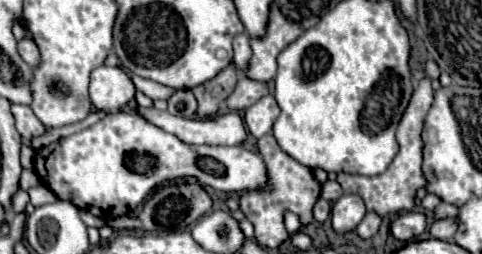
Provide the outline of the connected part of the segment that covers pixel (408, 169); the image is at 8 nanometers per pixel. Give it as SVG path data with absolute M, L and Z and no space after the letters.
M424 78L420 80L418 88L414 90L414 96L398 124L396 130L396 140L400 144L400 152L392 160L386 172L378 176L358 176L358 174L338 174L338 184L342 186L344 192L348 194L358 194L362 196L364 204L368 210L374 210L382 218L400 212L408 212L414 208L414 198L420 188L426 186L426 178L422 174L422 122L426 120L426 114L434 102L434 90L430 86L430 80Z

